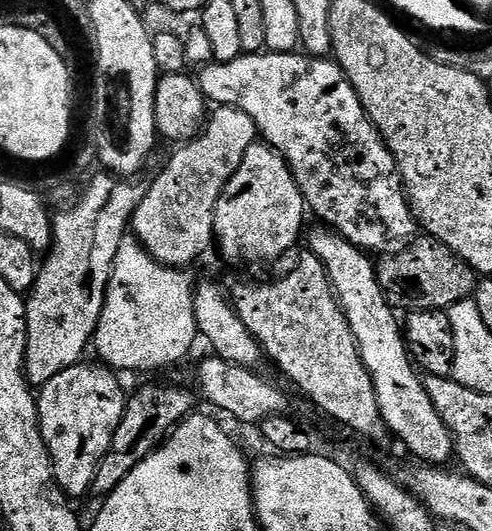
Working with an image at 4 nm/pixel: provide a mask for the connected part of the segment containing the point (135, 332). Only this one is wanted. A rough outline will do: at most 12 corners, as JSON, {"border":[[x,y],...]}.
{"border":[[128,234],[93,352],[116,373],[179,364],[199,336],[186,271]]}

